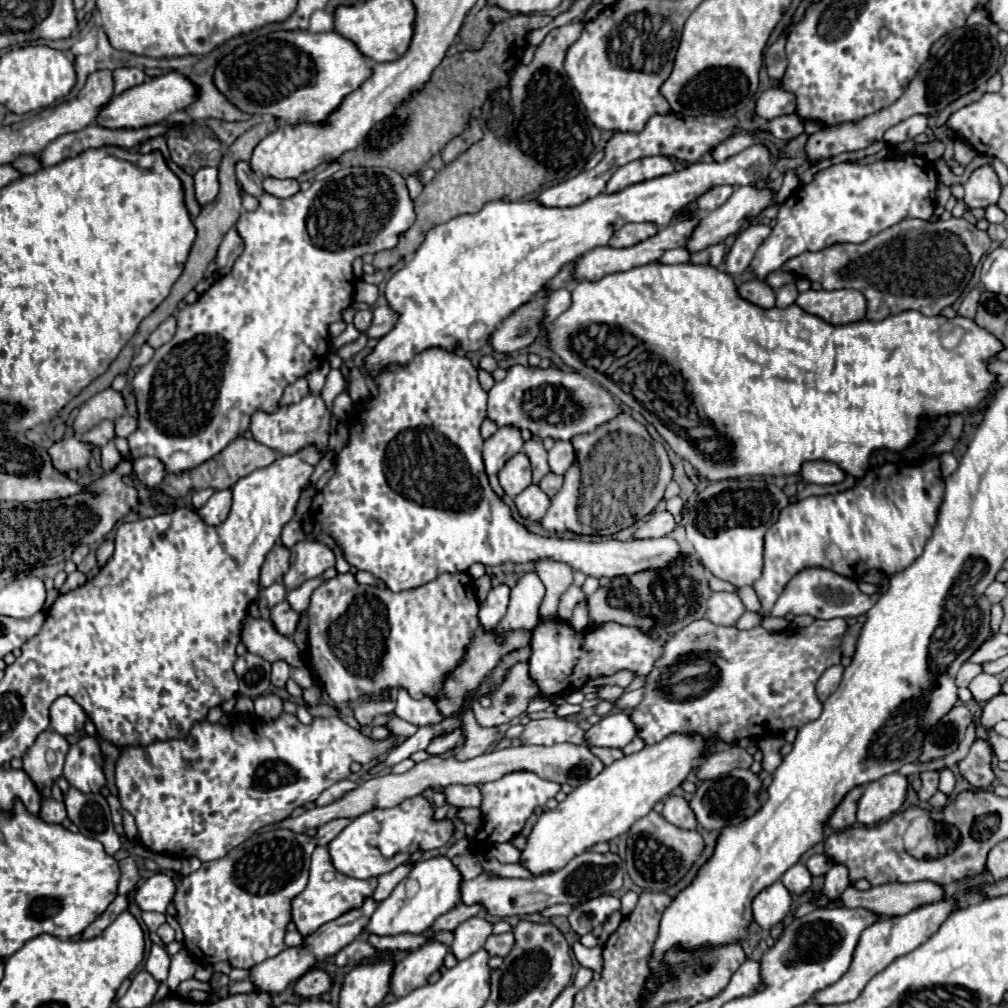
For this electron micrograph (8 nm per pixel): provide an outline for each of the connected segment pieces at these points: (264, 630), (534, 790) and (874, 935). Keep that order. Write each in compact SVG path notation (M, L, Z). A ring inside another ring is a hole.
M246 618L246 628L242 630L242 642L246 648L258 656L262 656L268 662L284 660L294 668L302 668L304 660L294 644L292 638L282 636L272 622L266 622L262 618Z
M528 770L510 772L510 774L502 776L500 780L486 782L482 786L484 802L480 806L480 810L484 814L484 826L476 834L476 844L478 844L476 850L484 852L484 850L490 848L490 844L512 840L524 828L524 822L534 812L534 808L536 806L544 806L546 800L554 798L558 792L560 792L560 784L558 782L542 780L538 774L528 772Z
M940 900L938 904L926 904L922 908L916 908L914 912L908 912L904 916L892 916L892 918L880 918L876 924L872 924L870 928L866 928L866 932L862 932L860 942L856 946L854 952L854 960L848 968L848 972L832 986L820 990L814 994L814 1002L818 1006L828 1006L828 1004L842 1004L842 1002L850 1002L856 1000L862 990L866 988L866 984L878 974L882 972L886 966L890 966L896 958L912 952L914 948L918 948L920 944L924 944L946 920L946 916L954 910L952 900Z

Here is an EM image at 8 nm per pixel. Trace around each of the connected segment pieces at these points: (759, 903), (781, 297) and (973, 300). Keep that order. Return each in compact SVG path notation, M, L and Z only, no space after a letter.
M782 882L772 884L770 888L766 888L766 892L760 892L754 898L752 902L754 920L760 928L772 930L786 916L790 916L790 906L792 906L792 896L790 892L786 892L784 884Z
M794 284L782 286L776 290L776 308L788 308L796 302L796 298L798 298L798 290Z
M978 290L968 292L966 298L962 300L960 308L958 308L958 314L960 316L966 316L966 318L974 318L976 316L976 308L978 308L978 298L980 298L980 292Z

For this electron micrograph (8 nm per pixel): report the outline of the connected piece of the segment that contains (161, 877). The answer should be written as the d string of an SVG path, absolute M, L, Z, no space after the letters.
M154 874L138 886L134 900L140 910L148 912L166 912L168 902L174 898L174 882L168 874Z

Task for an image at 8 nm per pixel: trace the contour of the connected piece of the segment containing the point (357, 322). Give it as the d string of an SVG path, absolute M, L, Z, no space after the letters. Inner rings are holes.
M358 310L356 316L354 316L354 326L360 330L360 332L366 332L372 324L372 312L370 310Z

